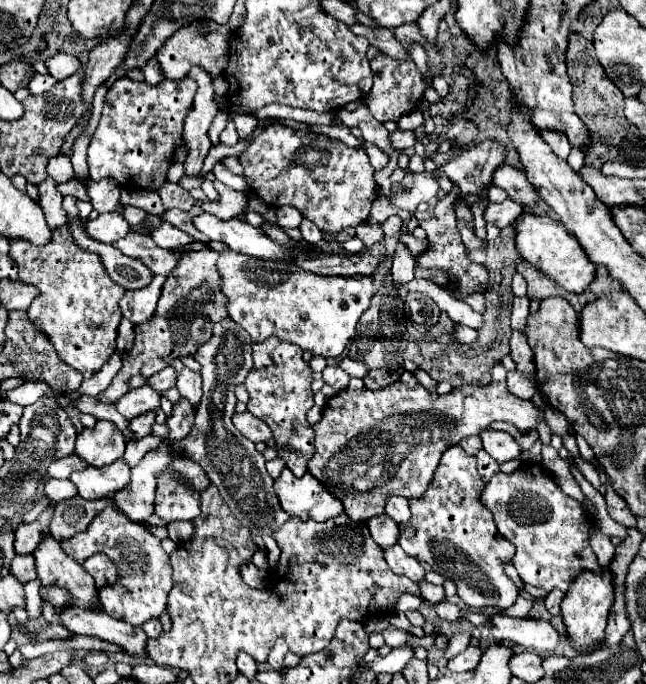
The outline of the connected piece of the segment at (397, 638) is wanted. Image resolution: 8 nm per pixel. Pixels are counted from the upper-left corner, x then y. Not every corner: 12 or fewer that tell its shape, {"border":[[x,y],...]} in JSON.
{"border":[[388,625],[382,635],[388,647],[402,647],[406,633]]}

